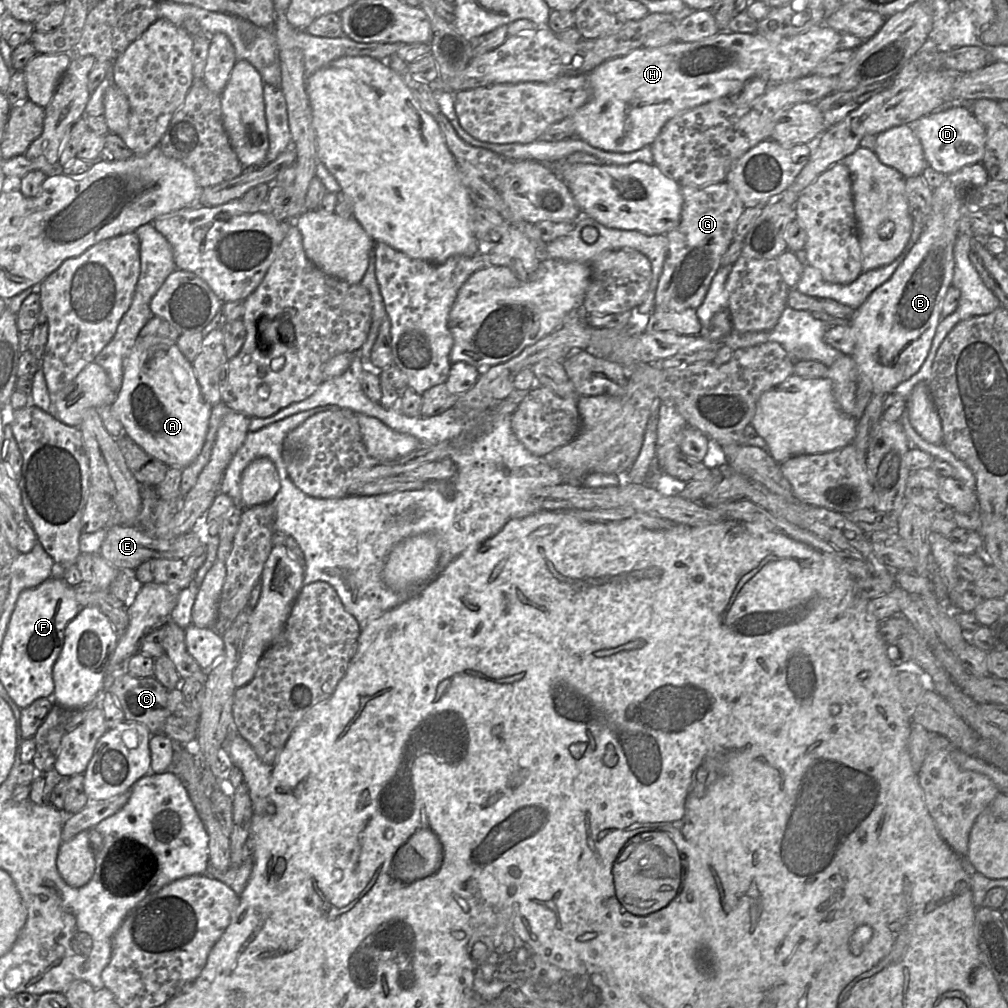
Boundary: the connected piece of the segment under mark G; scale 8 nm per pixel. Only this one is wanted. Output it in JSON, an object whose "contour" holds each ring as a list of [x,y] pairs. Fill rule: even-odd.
{"contour":[[[727,181],[702,187],[681,186],[681,194],[683,204],[680,222],[665,234],[669,241],[669,247],[655,294],[655,309],[658,311],[696,310],[703,303],[711,282],[721,267],[721,259],[734,239],[737,222],[745,208],[738,194]]]}

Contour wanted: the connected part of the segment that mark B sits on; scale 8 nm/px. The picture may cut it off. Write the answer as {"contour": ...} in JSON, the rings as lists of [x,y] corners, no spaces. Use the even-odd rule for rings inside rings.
{"contour":[[[981,163],[965,166],[946,175],[942,185],[933,189],[932,209],[919,239],[891,278],[877,287],[850,319],[855,335],[855,347],[851,356],[857,365],[858,383],[868,380],[872,393],[884,396],[892,393],[900,383],[917,373],[927,358],[942,319],[945,296],[952,284],[955,266],[954,244],[961,233],[961,221],[966,205],[965,193],[970,188],[983,186],[989,180],[987,170]]]}

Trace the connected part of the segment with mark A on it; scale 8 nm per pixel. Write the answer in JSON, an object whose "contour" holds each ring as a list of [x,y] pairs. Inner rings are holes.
{"contour":[[[157,335],[138,336],[123,361],[123,380],[111,405],[111,412],[129,437],[149,456],[168,467],[183,469],[199,456],[207,436],[212,406],[204,399],[195,371],[174,341]]]}

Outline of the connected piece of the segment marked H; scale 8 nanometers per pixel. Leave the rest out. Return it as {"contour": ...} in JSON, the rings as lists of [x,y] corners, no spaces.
{"contour":[[[822,24],[797,35],[791,37],[783,37],[779,41],[770,41],[764,36],[757,33],[746,34],[730,32],[729,30],[722,30],[715,35],[695,42],[681,42],[678,40],[657,48],[645,48],[643,46],[636,48],[624,56],[615,57],[605,61],[589,73],[589,80],[592,87],[592,96],[586,104],[584,104],[571,116],[575,125],[574,135],[588,142],[593,147],[610,152],[632,152],[645,146],[650,146],[650,144],[656,139],[664,125],[670,119],[686,110],[695,108],[699,105],[705,104],[721,97],[726,97],[727,95],[736,92],[747,80],[752,77],[758,76],[763,78],[768,82],[769,88],[770,85],[792,81],[812,74],[813,70],[820,62],[822,62],[831,53],[840,48],[840,40],[841,33],[832,29],[831,27],[828,27],[825,24]]]}

